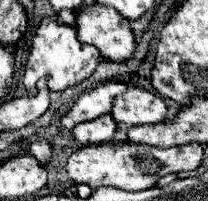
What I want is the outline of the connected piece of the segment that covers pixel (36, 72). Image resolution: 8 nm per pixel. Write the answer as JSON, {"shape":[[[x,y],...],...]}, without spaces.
{"shape":[[[43,18],[31,40],[31,50],[29,50],[29,58],[25,64],[23,84],[29,92],[35,92],[37,80],[47,78],[49,90],[61,92],[61,90],[75,86],[75,84],[83,82],[85,78],[89,78],[99,62],[101,62],[101,56],[99,56],[97,48],[93,48],[91,44],[81,44],[77,40],[77,32],[73,26],[67,26],[55,18]]]}

